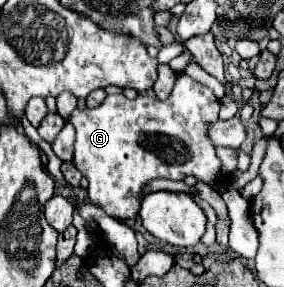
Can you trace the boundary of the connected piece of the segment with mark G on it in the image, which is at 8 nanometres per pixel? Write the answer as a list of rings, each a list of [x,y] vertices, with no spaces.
[[[185,72],[179,74],[177,86],[171,96],[161,102],[147,94],[139,94],[135,100],[125,98],[123,94],[109,94],[99,108],[75,110],[69,116],[69,122],[77,130],[75,140],[75,158],[73,164],[89,180],[87,196],[95,206],[101,206],[109,216],[115,218],[135,218],[141,204],[141,188],[145,182],[155,178],[183,180],[185,176],[195,176],[207,184],[227,184],[229,174],[223,172],[221,160],[215,154],[215,146],[209,140],[209,126],[217,120],[219,98],[207,86],[195,82]]]

